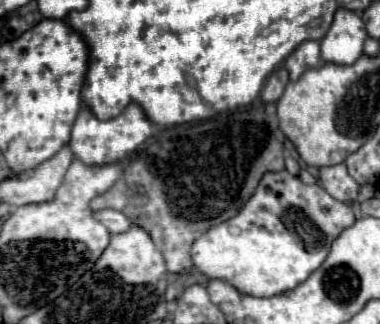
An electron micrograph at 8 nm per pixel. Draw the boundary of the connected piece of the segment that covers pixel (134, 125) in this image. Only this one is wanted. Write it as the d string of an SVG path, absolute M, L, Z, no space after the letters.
M130 104L124 108L124 112L116 118L110 120L98 120L90 108L82 108L74 128L72 128L72 138L70 138L70 148L74 156L86 164L112 164L118 162L130 154L134 154L142 142L154 134L154 122L144 114L144 110L138 104Z

